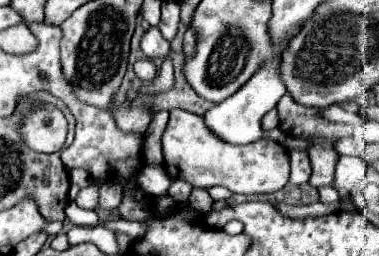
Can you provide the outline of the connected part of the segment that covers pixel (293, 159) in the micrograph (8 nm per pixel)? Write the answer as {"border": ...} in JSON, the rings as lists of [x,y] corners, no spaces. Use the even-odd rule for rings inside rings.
{"border":[[[291,148],[289,150],[290,157],[290,177],[289,182],[291,184],[305,184],[311,176],[311,162],[309,162],[309,156],[305,150],[301,148]]]}

